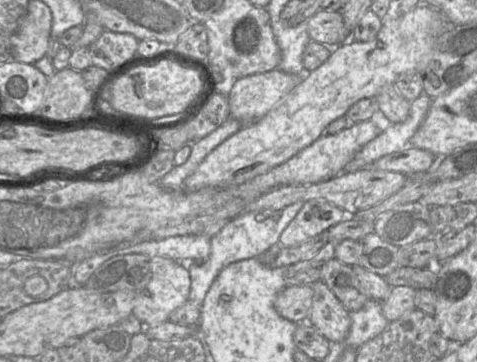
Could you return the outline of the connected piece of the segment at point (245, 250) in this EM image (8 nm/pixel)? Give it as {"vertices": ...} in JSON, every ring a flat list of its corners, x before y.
{"vertices":[[296,202,278,210,259,210,238,215,229,220,229,222,211,238,211,251,209,258,201,265,196,265,197,259,185,259,181,262,188,269,191,286,189,301,196,306,201,307,203,300,218,276,218,274,229,264,256,258,273,245,279,242,279,237,289,223,296,217,302,209,304,202]]}

